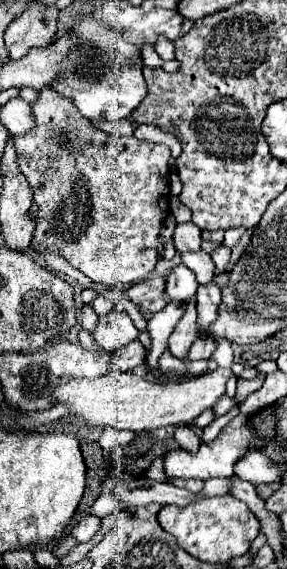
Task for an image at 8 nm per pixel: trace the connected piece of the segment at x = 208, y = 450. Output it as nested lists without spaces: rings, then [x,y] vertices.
[[[235,417],[221,433],[215,441],[211,443],[201,443],[197,453],[189,453],[185,449],[177,449],[177,451],[169,451],[163,457],[163,469],[167,479],[209,479],[209,477],[231,477],[233,475],[233,463],[245,455],[249,449],[261,449],[263,441],[255,437],[255,433],[249,429],[247,425],[247,417]]]

